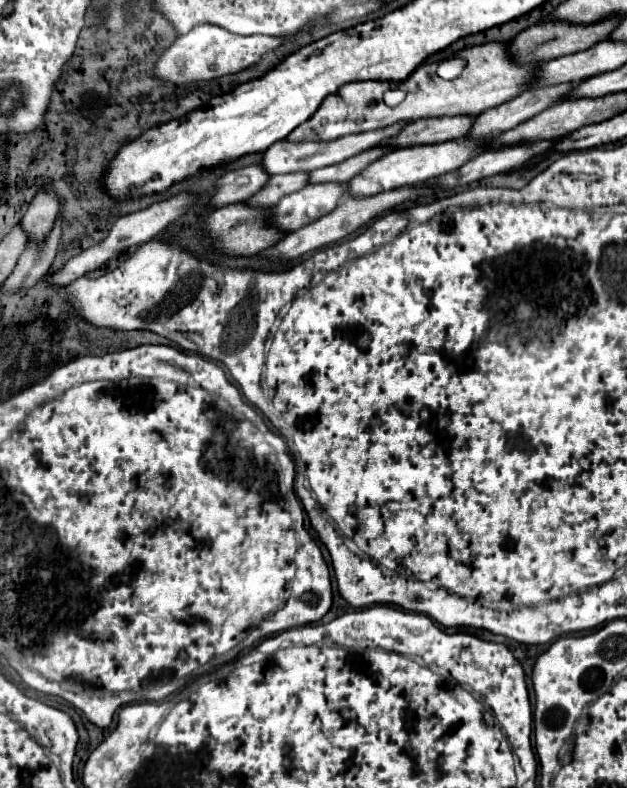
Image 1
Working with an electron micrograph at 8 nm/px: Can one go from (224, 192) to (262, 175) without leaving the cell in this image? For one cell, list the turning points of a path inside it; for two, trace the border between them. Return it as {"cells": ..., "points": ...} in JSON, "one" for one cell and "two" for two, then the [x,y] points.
{"cells":"one","points":[[246,189]]}

